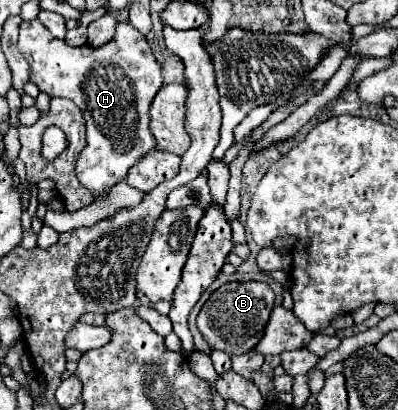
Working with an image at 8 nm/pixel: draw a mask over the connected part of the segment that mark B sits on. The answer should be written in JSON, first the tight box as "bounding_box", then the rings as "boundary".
{"bounding_box":[197,283,275,355],"boundary":[[[225,283],[205,301],[203,309],[197,315],[197,327],[213,349],[225,351],[227,355],[241,355],[251,351],[259,343],[263,329],[269,321],[273,303],[275,293],[267,283]]]}

